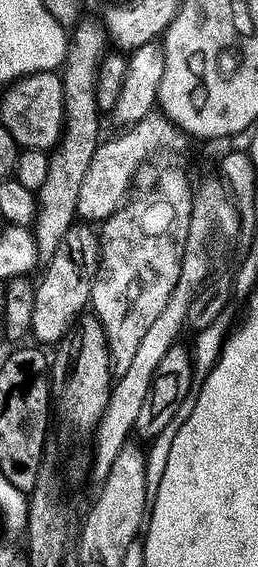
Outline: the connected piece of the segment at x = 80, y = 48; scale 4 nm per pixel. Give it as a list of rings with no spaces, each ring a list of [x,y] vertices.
[[[82,21],[73,28],[72,38],[66,49],[64,70],[60,75],[66,102],[65,134],[49,156],[48,179],[36,192],[38,218],[35,219],[32,230],[38,246],[38,258],[42,261],[49,261],[54,256],[56,249],[60,249],[64,237],[68,237],[79,218],[77,205],[80,189],[83,188],[84,177],[88,174],[89,166],[92,165],[94,154],[103,138],[102,127],[98,124],[98,84],[102,65],[106,62],[111,47],[110,36],[101,22]]]

